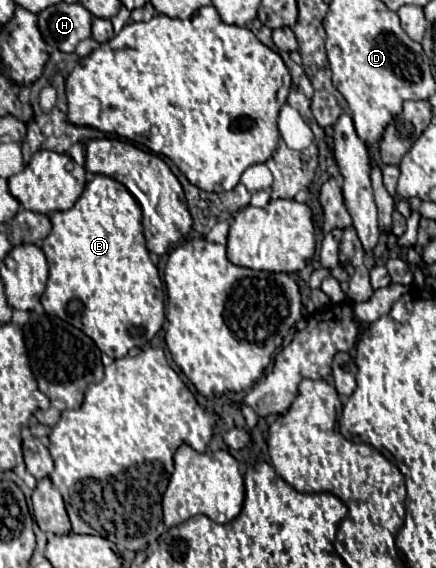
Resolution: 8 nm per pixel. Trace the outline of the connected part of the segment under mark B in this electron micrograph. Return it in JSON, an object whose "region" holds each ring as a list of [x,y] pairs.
{"region":[[[93,175],[77,203],[67,211],[53,213],[51,223],[53,231],[41,245],[49,263],[49,281],[41,295],[45,311],[81,329],[111,359],[125,357],[133,347],[147,347],[165,321],[165,295],[157,267],[153,267],[145,247],[141,207],[135,197],[119,181],[107,175]]]}

